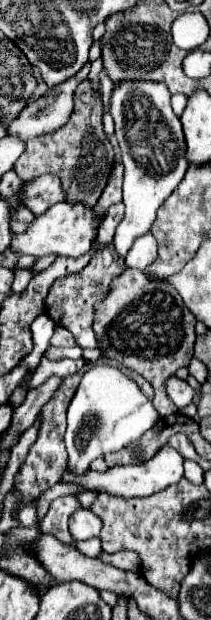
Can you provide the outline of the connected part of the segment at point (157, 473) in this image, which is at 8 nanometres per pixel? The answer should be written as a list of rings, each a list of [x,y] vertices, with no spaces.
[[[162,447],[162,451],[158,451],[158,455],[154,455],[154,459],[146,461],[146,463],[138,463],[138,465],[120,465],[120,467],[110,467],[108,471],[86,471],[82,475],[76,475],[72,471],[64,471],[62,473],[62,481],[64,483],[72,483],[72,485],[80,485],[88,491],[94,493],[108,493],[108,495],[116,495],[116,497],[148,497],[154,495],[162,489],[166,489],[168,485],[174,485],[182,479],[184,471],[182,471],[182,457],[178,451],[174,451],[172,447]]]

